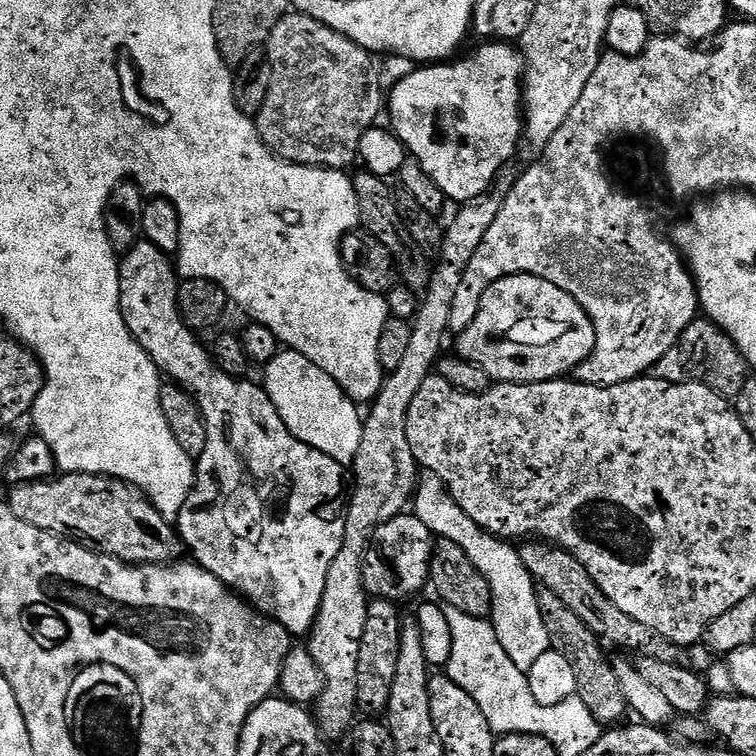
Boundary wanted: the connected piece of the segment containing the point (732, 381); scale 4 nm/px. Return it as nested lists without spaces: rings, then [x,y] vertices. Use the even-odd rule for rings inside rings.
[[[697,318],[690,326],[686,326],[686,330],[678,338],[678,342],[674,346],[670,346],[670,350],[658,360],[652,368],[651,375],[655,376],[657,380],[675,384],[705,384],[719,396],[735,398],[738,394],[742,394],[742,386],[746,386],[746,382],[750,378],[750,369],[736,343],[725,334],[723,329],[710,319]]]

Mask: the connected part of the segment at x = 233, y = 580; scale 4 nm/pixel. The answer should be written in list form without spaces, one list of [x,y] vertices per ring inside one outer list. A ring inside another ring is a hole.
[[[147,242],[135,244],[132,249],[123,253],[120,260],[120,313],[126,322],[128,332],[138,342],[138,346],[142,346],[142,350],[146,350],[146,354],[150,354],[150,358],[156,363],[161,373],[171,383],[196,397],[196,404],[200,407],[200,413],[206,422],[206,450],[202,450],[202,454],[196,460],[196,484],[190,490],[190,498],[186,498],[186,506],[182,506],[180,515],[174,521],[175,527],[179,531],[180,539],[187,555],[189,552],[192,555],[189,557],[195,563],[199,564],[201,568],[205,568],[210,574],[214,574],[214,578],[221,580],[227,588],[235,590],[243,599],[251,602],[257,612],[262,612],[272,620],[277,620],[293,638],[307,637],[314,626],[318,606],[322,602],[324,570],[326,567],[324,540],[333,539],[332,541],[338,542],[344,536],[344,513],[346,511],[345,465],[334,462],[334,458],[322,454],[322,450],[314,450],[314,446],[306,446],[306,442],[294,438],[294,434],[290,434],[290,430],[286,430],[286,422],[282,422],[278,410],[274,410],[274,402],[270,402],[268,393],[264,391],[259,383],[251,384],[251,379],[231,376],[223,372],[221,368],[213,366],[214,361],[211,351],[205,345],[204,348],[200,345],[200,340],[196,337],[199,335],[193,329],[186,327],[183,320],[180,319],[178,298],[176,297],[178,272],[173,261],[171,264],[168,260],[171,259],[162,250],[158,250],[158,246]]]

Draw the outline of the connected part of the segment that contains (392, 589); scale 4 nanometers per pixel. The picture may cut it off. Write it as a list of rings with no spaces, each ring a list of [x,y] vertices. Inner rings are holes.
[[[401,514],[376,528],[364,561],[362,582],[369,597],[401,602],[416,596],[430,584],[434,537],[415,514]]]

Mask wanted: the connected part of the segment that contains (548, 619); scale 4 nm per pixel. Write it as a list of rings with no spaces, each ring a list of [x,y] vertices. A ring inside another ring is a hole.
[[[537,587],[536,593],[538,610],[542,610],[542,623],[546,625],[550,648],[562,654],[574,670],[576,696],[586,704],[587,709],[601,725],[619,725],[623,721],[620,719],[626,714],[629,715],[630,709],[626,698],[622,696],[622,686],[618,686],[618,674],[614,670],[612,660],[604,653],[605,645],[593,634],[590,626],[586,626],[586,622],[582,622],[582,618],[578,618],[578,614],[574,614],[574,610],[570,610],[570,606],[562,602],[562,598],[558,598],[558,594],[541,587]]]

